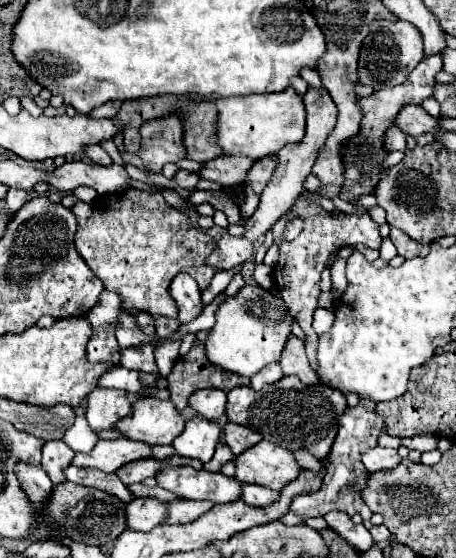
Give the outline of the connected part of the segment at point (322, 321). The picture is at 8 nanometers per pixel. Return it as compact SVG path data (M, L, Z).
M319 307L313 316L312 326L318 335L327 332L333 325L335 313L331 310Z

